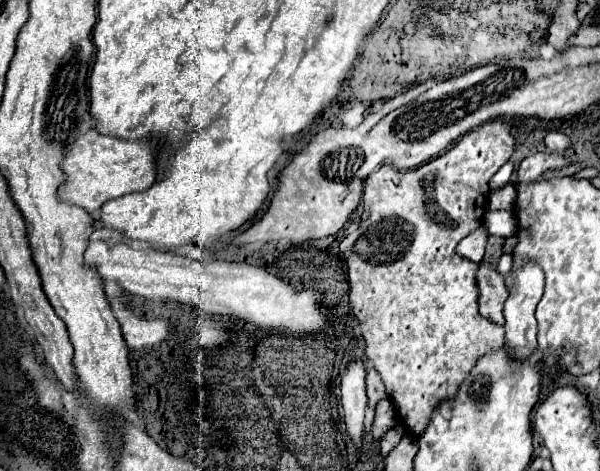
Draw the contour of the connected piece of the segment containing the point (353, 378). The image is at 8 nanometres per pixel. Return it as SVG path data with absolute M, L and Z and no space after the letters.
M350 360L342 378L342 408L346 414L346 430L356 446L362 444L364 434L364 408L366 408L366 368L362 360Z

